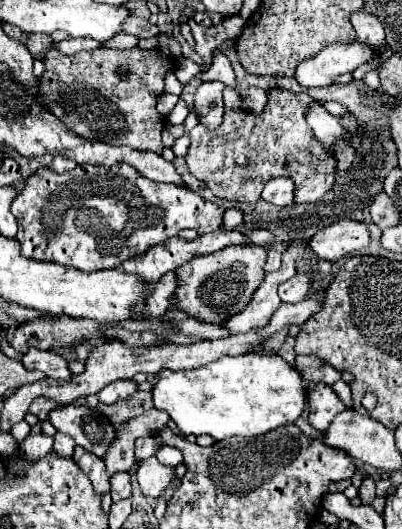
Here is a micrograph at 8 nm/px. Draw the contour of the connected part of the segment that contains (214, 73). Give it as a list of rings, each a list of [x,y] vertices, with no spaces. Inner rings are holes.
[[[216,53],[216,57],[214,57],[214,65],[212,65],[206,73],[202,73],[202,81],[210,81],[210,79],[214,79],[214,81],[222,81],[224,85],[236,89],[236,77],[234,77],[232,65],[230,65],[230,61],[228,61],[226,55]]]

